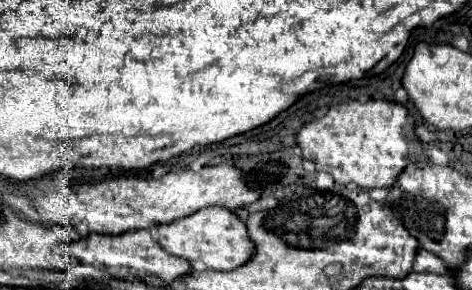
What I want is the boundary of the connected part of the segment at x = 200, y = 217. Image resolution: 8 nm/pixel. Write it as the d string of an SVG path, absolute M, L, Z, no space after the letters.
M207 206L187 218L179 218L171 224L159 224L155 226L159 244L185 260L199 260L211 270L233 270L247 262L247 258L253 254L253 242L247 236L245 224L223 206Z

